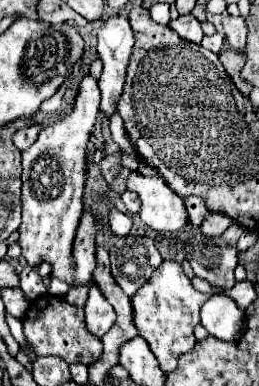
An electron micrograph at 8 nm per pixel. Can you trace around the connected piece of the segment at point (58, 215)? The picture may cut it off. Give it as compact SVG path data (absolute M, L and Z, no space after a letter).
M85 74L77 96L73 112L63 120L43 128L39 132L37 142L23 152L23 222L19 226L19 246L23 250L23 258L29 266L39 266L41 262L49 262L53 266L53 276L65 280L69 286L73 284L75 266L71 264L71 244L75 236L75 228L79 226L83 214L83 186L85 186L85 158L87 158L87 140L91 136L91 128L95 126L95 118L99 112L99 88L97 80L91 74Z

